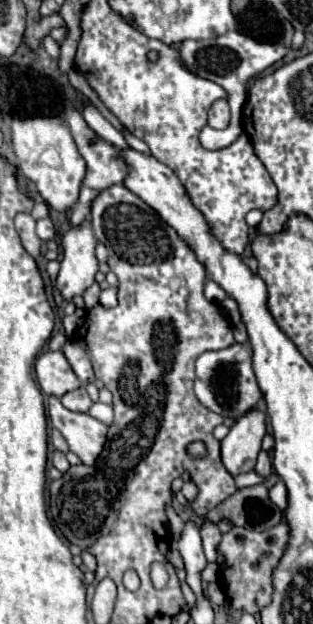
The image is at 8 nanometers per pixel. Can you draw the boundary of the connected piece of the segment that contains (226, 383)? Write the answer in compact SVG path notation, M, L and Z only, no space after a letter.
M234 343L220 351L206 351L196 361L196 381L194 381L196 397L210 411L238 421L264 399L260 393L254 369L252 369L252 347L248 343Z

